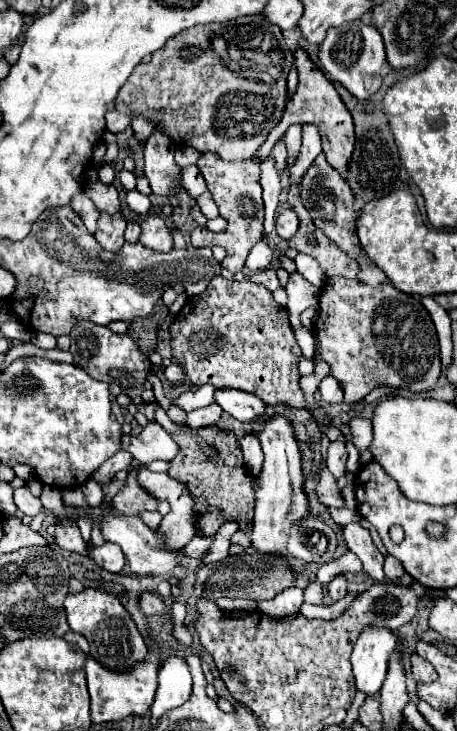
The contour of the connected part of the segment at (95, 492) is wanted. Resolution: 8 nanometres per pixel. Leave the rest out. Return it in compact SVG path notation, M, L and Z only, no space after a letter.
M88 479L88 481L82 485L82 491L84 491L84 495L86 495L86 499L88 499L88 503L90 503L92 507L98 507L98 503L102 503L104 493L102 493L102 489L100 489L92 479Z

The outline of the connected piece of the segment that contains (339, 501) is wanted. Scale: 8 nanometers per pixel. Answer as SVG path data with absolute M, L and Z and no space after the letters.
M322 465L320 469L320 481L318 481L318 495L320 495L320 501L324 501L324 505L328 507L346 507L344 499L342 499L342 493L336 485L336 479L330 475L330 471L326 469L326 465Z

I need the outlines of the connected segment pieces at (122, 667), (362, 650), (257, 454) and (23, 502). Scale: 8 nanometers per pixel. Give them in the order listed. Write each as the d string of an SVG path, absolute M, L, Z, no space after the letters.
M84 589L82 593L68 595L64 599L64 609L68 615L68 625L72 631L82 633L90 643L90 657L96 659L102 667L112 671L130 671L136 663L142 663L148 649L144 639L132 621L130 613L120 605L116 595L98 591L98 589Z
M388 629L364 631L352 651L352 671L356 689L364 695L376 695L388 669L388 657L396 647L396 635Z
M248 433L244 439L240 439L240 447L242 447L242 453L244 453L244 463L248 467L248 471L256 477L262 469L262 449L260 449L260 443L258 443L258 435L256 433Z
M18 487L18 489L14 491L14 503L16 503L16 507L18 507L24 515L28 515L28 517L36 517L38 513L44 511L42 501L40 501L38 497L34 497L34 495L28 491L28 487Z

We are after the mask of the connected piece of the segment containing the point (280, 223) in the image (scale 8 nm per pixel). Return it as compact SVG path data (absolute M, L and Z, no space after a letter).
M284 209L276 219L276 233L282 239L290 239L298 231L298 223L300 223L298 215L292 209Z

